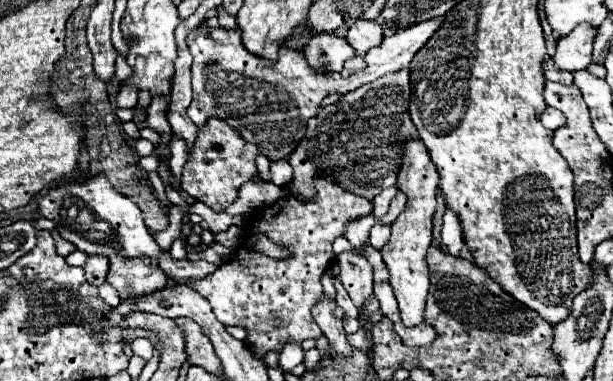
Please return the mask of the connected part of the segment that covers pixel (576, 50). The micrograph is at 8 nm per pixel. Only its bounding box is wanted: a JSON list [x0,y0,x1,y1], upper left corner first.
[554,24,596,72]

